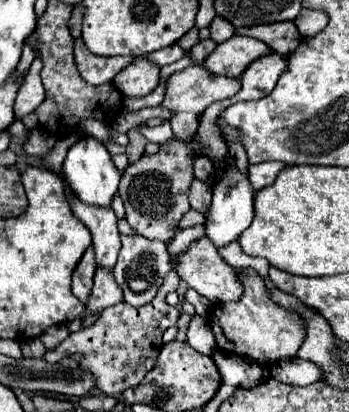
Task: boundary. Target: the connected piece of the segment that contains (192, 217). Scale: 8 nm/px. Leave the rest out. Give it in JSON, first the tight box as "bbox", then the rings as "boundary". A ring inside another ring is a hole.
{"bbox":[180,210,204,230],"boundary":[[[188,210],[186,214],[184,214],[184,218],[180,220],[180,228],[184,230],[184,228],[190,228],[190,226],[196,226],[196,224],[204,224],[204,216],[198,212],[198,210]]]}

